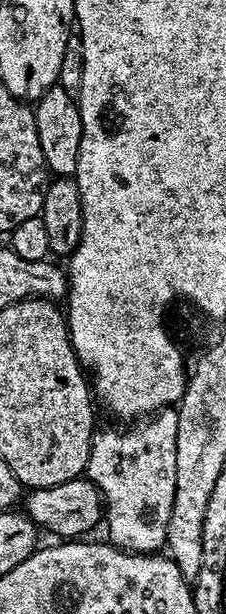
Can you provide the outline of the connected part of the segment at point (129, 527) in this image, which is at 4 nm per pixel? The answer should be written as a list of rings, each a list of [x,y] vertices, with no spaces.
[[[169,407],[161,409],[149,416],[147,419],[140,419],[135,422],[136,429],[100,429],[97,428],[92,434],[92,446],[90,447],[90,459],[86,470],[87,480],[93,481],[100,491],[104,502],[106,514],[106,525],[108,521],[107,540],[120,549],[127,549],[129,553],[155,554],[165,548],[168,539],[168,524],[170,523],[170,510],[174,508],[174,479],[178,475],[178,415],[176,409]]]

